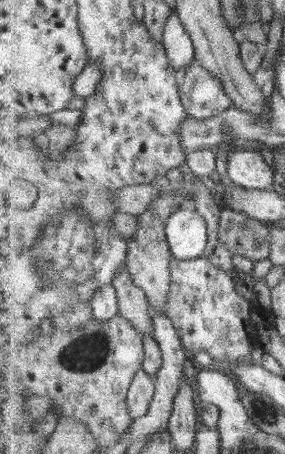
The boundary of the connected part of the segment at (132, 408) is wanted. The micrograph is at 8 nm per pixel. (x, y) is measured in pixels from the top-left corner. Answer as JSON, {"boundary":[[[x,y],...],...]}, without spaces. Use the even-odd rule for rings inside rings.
{"boundary":[[[144,369],[137,370],[133,381],[129,384],[129,392],[125,398],[131,418],[139,418],[149,413],[151,402],[156,392],[156,378],[147,374]]]}

